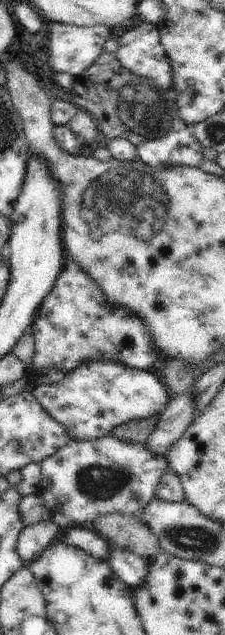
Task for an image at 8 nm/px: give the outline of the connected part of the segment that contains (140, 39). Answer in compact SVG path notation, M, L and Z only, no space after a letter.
M139 21L137 26L129 28L126 33L117 33L116 37L119 42L116 55L121 66L139 78L156 82L162 91L171 92L175 96L172 79L174 74L169 57L161 44L158 25L149 23L149 21Z

